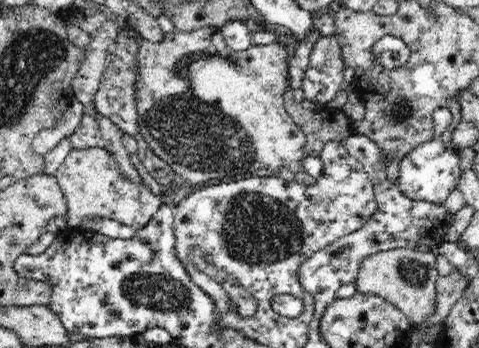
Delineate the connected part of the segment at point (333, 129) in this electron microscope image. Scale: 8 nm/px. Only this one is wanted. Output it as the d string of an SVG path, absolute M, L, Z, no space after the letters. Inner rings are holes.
M293 89L284 92L285 109L297 126L305 133L306 156L319 156L325 143L343 141L353 134L350 118L339 109L323 107L321 110L307 110L295 102Z

